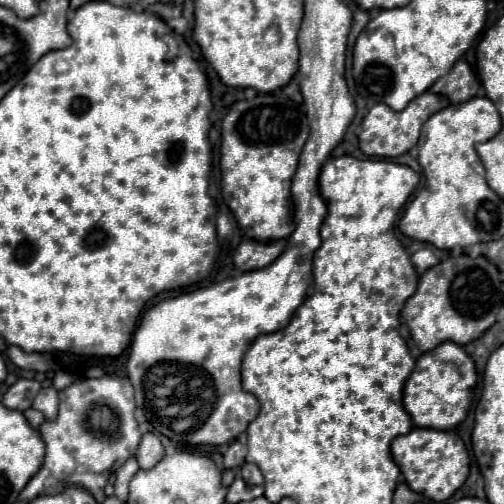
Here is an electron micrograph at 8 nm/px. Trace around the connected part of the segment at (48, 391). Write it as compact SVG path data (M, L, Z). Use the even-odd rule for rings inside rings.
M45 387L37 393L37 399L33 401L33 407L39 409L41 413L45 413L47 419L55 419L57 417L57 405L59 405L59 399L57 399L57 389L55 387Z

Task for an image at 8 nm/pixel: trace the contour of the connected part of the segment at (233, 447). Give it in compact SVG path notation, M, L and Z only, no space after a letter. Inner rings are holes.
M233 441L229 443L229 449L223 455L223 465L225 469L231 467L241 467L245 463L245 455L247 455L247 445L243 445L241 441Z

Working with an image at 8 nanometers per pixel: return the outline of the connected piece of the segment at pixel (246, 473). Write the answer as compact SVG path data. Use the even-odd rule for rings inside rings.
M245 463L241 467L241 477L245 479L247 485L263 485L263 475L259 471L257 465L251 465L251 463Z

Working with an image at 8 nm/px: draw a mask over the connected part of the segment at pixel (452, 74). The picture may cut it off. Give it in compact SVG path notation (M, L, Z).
M457 61L453 69L441 79L437 79L437 83L433 83L431 87L433 93L449 97L451 103L463 103L475 97L477 89L479 89L479 81L475 79L471 67L465 61Z

